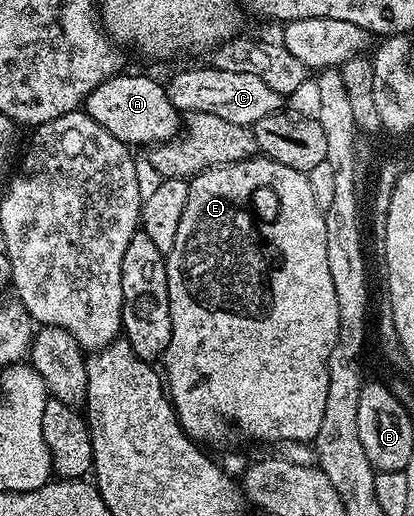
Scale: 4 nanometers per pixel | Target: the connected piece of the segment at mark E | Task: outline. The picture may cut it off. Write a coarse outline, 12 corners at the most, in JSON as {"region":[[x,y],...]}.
{"region":[[309,174],[189,180],[160,363],[195,441],[309,444],[340,305]]}

